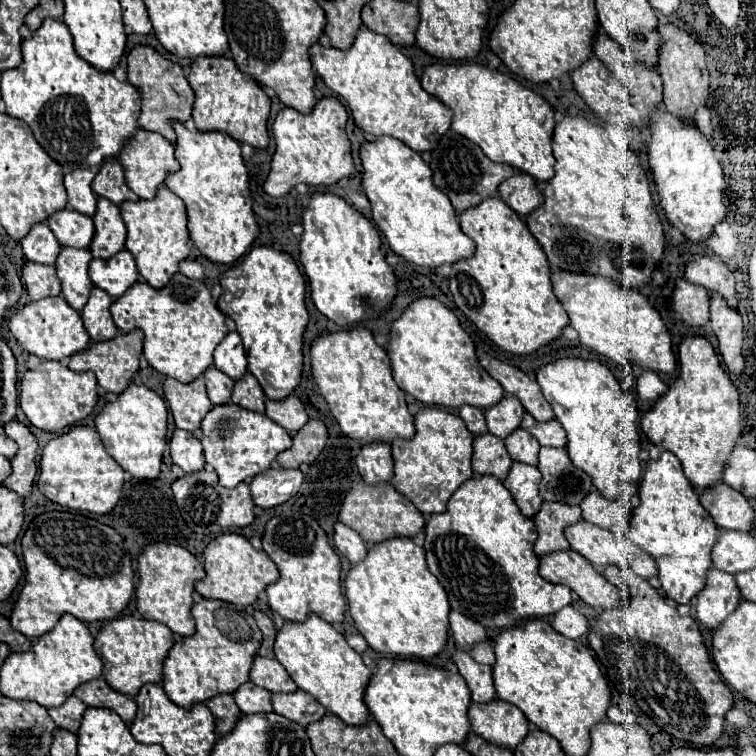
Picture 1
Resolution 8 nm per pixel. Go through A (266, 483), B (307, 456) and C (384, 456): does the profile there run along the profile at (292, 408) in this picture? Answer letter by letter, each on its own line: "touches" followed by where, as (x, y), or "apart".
A: apart
B: touches (301, 428)
C: apart

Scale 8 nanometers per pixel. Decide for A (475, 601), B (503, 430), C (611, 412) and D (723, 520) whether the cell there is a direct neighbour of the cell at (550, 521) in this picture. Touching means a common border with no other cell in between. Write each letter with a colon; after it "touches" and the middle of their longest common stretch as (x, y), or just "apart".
A: touches (536, 538)
B: apart
C: apart
D: apart

